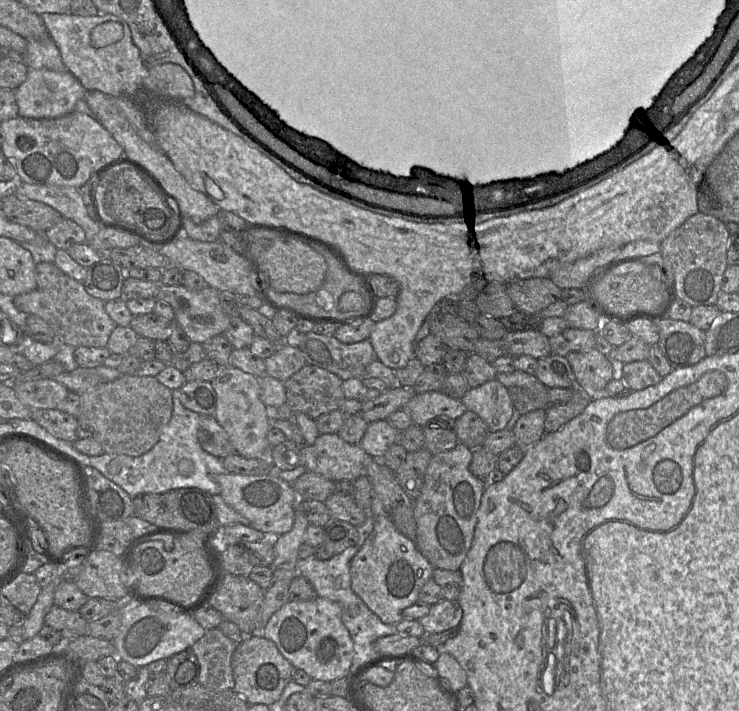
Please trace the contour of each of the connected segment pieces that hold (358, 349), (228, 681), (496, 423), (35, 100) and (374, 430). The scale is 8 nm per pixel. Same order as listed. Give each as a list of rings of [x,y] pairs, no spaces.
[[[308,332],[298,346],[306,365],[323,368],[341,378],[363,378],[367,367],[376,360],[376,354],[368,339],[345,344],[334,336]]]
[[[218,628],[205,632],[191,647],[199,664],[198,683],[215,692],[233,690],[231,659],[237,644]]]
[[[496,379],[469,388],[461,401],[467,410],[476,413],[486,423],[491,432],[506,429],[515,414],[506,387]]]
[[[29,69],[26,80],[15,89],[19,116],[28,119],[55,119],[70,114],[86,93],[85,87],[68,70]]]
[[[378,420],[368,424],[359,446],[368,458],[381,460],[386,451],[398,442],[399,431],[387,420]]]

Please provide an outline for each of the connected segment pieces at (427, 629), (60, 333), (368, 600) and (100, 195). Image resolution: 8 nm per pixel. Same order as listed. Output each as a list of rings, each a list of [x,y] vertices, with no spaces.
[[[442,599],[430,606],[429,613],[418,622],[424,634],[436,634],[451,628],[458,628],[462,619],[462,609],[456,601]]]
[[[41,262],[36,265],[36,288],[14,297],[15,307],[28,315],[36,315],[53,329],[59,344],[74,348],[104,348],[115,327],[114,321],[105,311],[105,302],[87,293],[82,282],[64,274],[54,263]]]
[[[376,516],[373,530],[352,558],[349,570],[352,591],[384,624],[396,625],[403,619],[401,612],[418,600],[419,591],[432,578],[434,567],[388,518]]]
[[[120,164],[108,170],[94,188],[94,195],[105,220],[133,225],[153,238],[171,236],[179,230],[183,220],[181,214],[170,208],[162,189],[129,164]]]

